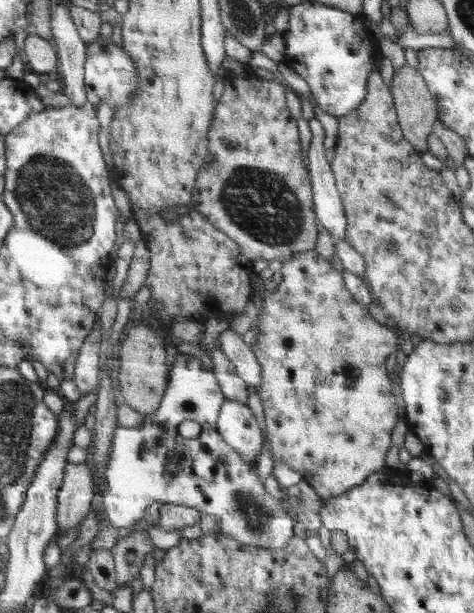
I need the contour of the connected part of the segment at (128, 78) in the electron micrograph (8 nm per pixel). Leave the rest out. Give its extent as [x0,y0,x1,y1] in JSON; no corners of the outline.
[84,37,139,110]

